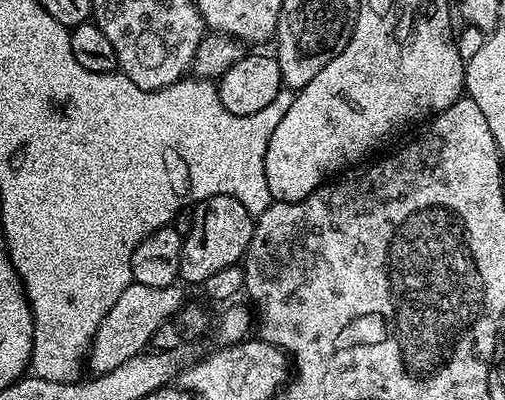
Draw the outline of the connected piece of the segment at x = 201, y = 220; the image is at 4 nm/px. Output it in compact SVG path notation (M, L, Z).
M210 196L204 202L195 203L192 227L183 235L180 257L180 278L183 281L203 284L206 276L219 272L221 268L237 265L248 251L252 239L254 216L234 196Z

